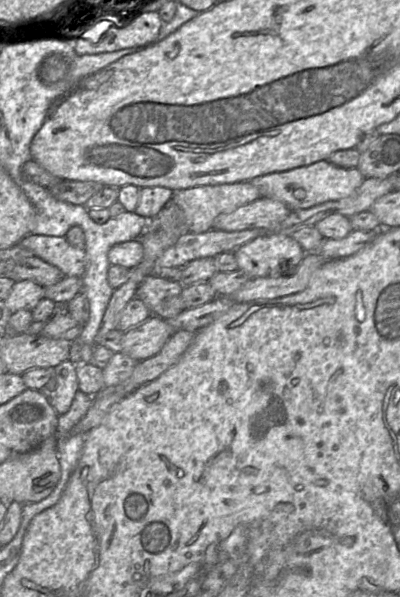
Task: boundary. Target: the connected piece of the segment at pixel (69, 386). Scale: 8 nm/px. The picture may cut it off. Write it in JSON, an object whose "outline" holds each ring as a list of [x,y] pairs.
{"outline":[[[70,359],[64,360],[53,368],[53,376],[40,389],[58,415],[66,413],[78,388],[77,364]]]}

